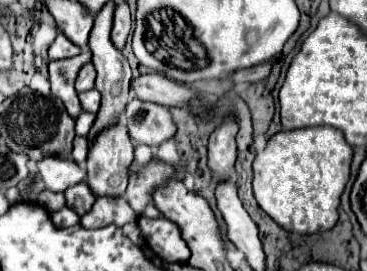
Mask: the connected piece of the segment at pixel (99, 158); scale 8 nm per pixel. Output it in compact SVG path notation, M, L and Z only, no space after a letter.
M115 124L113 128L107 128L107 132L101 132L101 136L89 148L87 186L91 188L91 192L95 196L107 196L107 198L123 196L127 182L129 182L131 162L133 162L133 144L125 132L125 126Z

